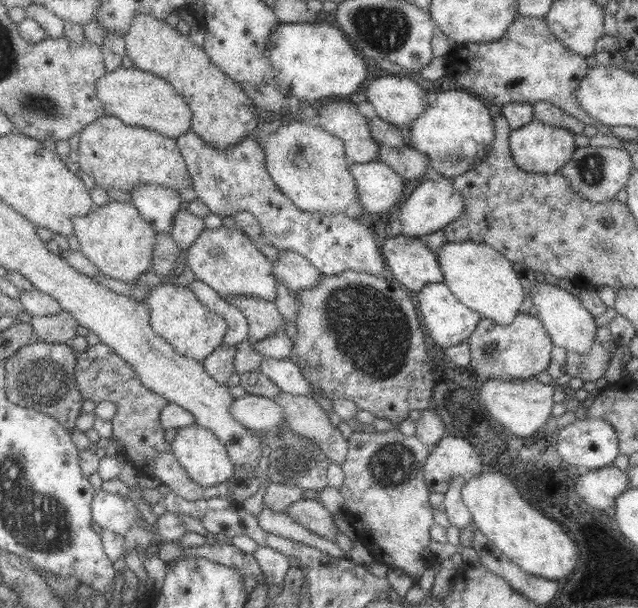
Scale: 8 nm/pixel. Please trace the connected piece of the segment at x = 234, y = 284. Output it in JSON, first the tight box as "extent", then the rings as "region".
{"extent":[188,226,277,301],"region":[[[239,226],[205,229],[201,238],[189,249],[188,264],[198,280],[208,282],[225,297],[245,295],[275,301],[277,296],[277,278],[271,262]]]}

